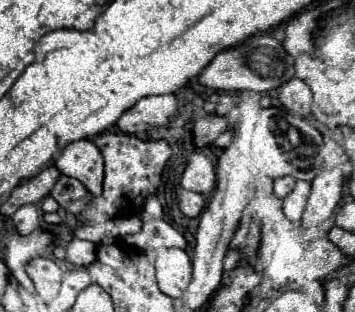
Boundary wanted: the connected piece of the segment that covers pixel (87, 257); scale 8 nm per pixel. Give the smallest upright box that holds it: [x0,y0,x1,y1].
[64,238,96,266]

